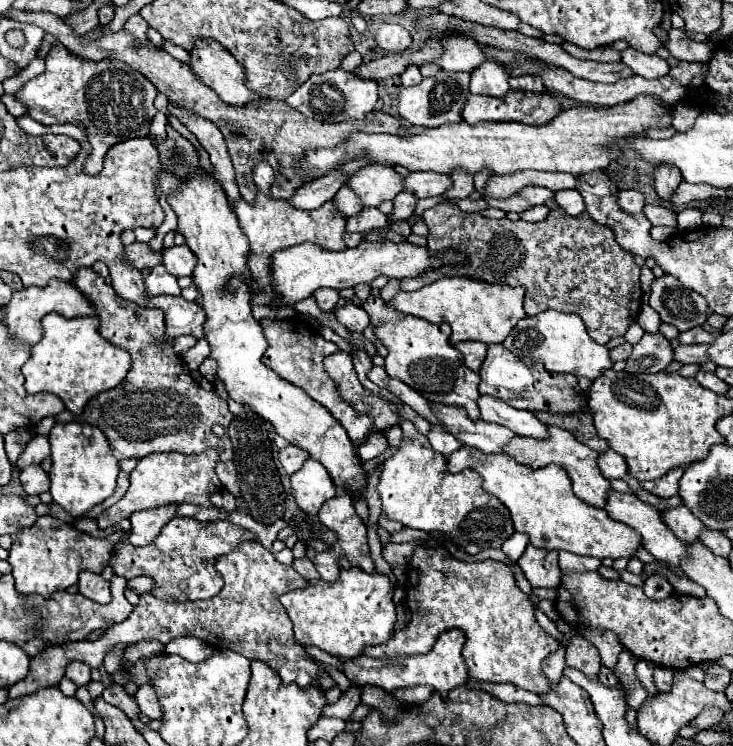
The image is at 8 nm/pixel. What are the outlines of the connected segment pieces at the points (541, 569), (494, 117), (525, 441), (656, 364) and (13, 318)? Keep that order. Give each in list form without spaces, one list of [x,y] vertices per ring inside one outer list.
[[[527,546],[525,554],[517,560],[525,578],[531,586],[537,588],[557,588],[561,580],[561,570],[557,564],[555,550],[539,550],[535,546]]]
[[[509,90],[505,98],[493,98],[493,96],[469,96],[467,104],[463,108],[463,120],[467,124],[479,124],[479,122],[523,122],[523,124],[547,124],[553,120],[561,110],[561,104],[551,94],[533,94],[533,92],[519,92]]]
[[[549,426],[549,438],[547,440],[535,440],[535,438],[523,438],[523,436],[517,436],[515,440],[511,440],[507,444],[507,454],[511,458],[515,458],[517,462],[521,464],[527,464],[531,468],[545,468],[549,464],[557,464],[561,466],[571,482],[573,482],[573,490],[575,494],[585,500],[587,504],[595,506],[595,508],[605,508],[607,504],[607,496],[609,492],[613,490],[611,488],[611,482],[599,472],[599,466],[597,466],[597,458],[599,458],[599,452],[591,450],[589,446],[581,444],[575,436],[571,436],[571,432],[563,430],[563,428],[557,428],[557,426]]]
[[[645,334],[627,358],[625,370],[631,374],[661,372],[673,360],[673,348],[667,338],[657,334]]]
[[[51,280],[51,284],[47,284],[45,288],[23,288],[23,290],[15,292],[15,296],[11,298],[11,302],[7,304],[5,310],[7,310],[7,314],[5,314],[3,322],[9,328],[9,334],[29,346],[33,346],[41,340],[41,318],[49,312],[57,312],[65,318],[95,314],[95,310],[83,298],[83,294],[77,290],[77,286],[63,282],[63,280]]]

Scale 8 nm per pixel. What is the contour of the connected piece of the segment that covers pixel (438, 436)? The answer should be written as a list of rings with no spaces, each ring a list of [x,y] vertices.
[[[433,426],[431,432],[427,434],[427,438],[429,438],[433,450],[439,452],[439,454],[443,454],[443,456],[449,456],[451,452],[455,452],[455,450],[461,446],[455,436],[451,436],[449,432],[441,430],[439,426]]]

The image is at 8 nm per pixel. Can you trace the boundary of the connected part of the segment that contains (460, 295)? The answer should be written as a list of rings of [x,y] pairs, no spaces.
[[[441,278],[415,292],[397,292],[393,300],[385,302],[405,314],[419,316],[427,322],[447,322],[451,326],[449,342],[455,346],[465,340],[479,340],[485,344],[503,342],[519,318],[525,318],[523,288],[509,288],[497,284],[485,284],[471,278]]]

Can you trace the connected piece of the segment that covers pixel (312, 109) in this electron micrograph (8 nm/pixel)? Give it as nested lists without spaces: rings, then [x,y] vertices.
[[[329,70],[323,74],[313,74],[305,84],[301,84],[289,98],[287,104],[299,110],[307,118],[321,122],[345,122],[345,120],[365,120],[365,116],[377,104],[377,82],[361,80],[353,72]]]

